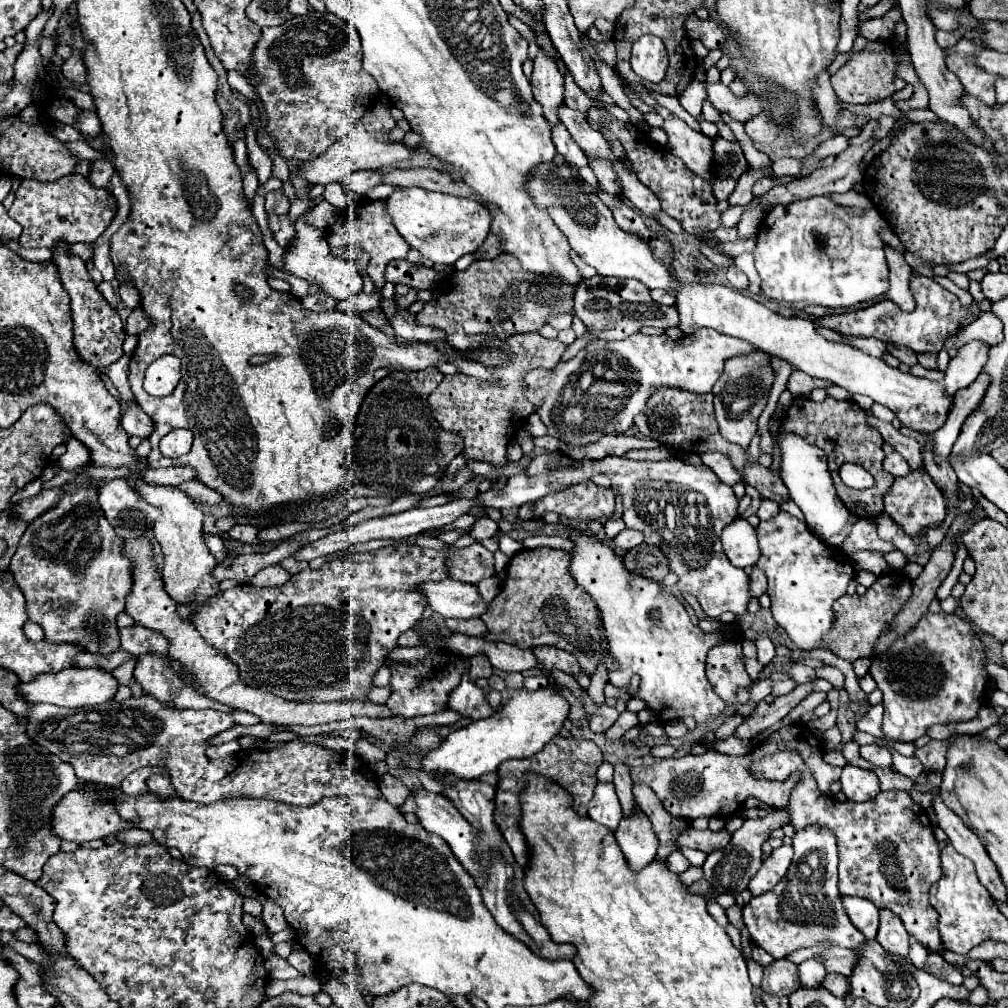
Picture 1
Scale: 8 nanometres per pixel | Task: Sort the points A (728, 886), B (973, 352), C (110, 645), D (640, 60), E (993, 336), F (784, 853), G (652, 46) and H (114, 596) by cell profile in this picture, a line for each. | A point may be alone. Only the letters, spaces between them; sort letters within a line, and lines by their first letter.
A
B
C H
D G
E
F

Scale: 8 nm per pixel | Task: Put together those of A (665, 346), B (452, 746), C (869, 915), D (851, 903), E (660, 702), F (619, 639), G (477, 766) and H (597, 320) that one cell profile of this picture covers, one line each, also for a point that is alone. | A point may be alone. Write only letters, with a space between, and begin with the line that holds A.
A
B G
C D
E F
H

